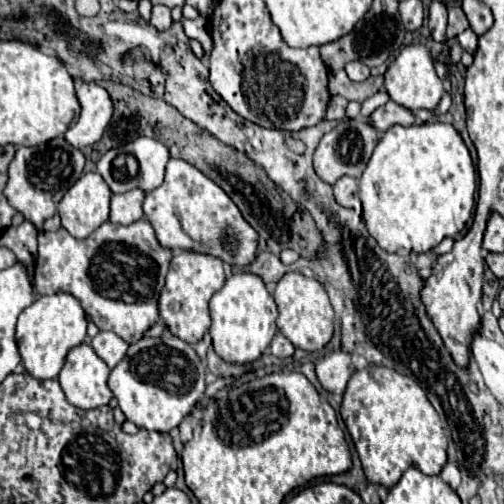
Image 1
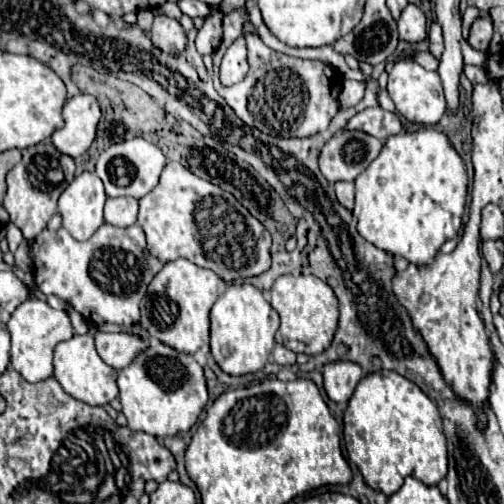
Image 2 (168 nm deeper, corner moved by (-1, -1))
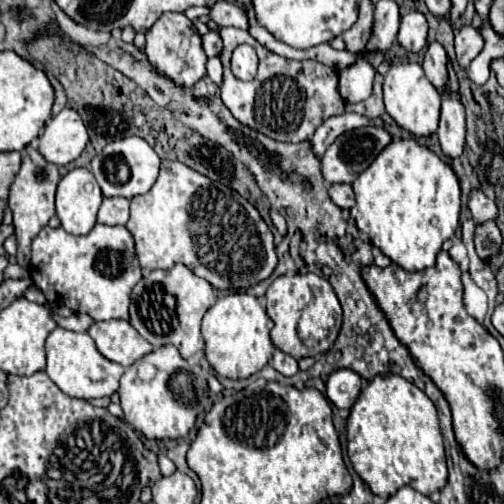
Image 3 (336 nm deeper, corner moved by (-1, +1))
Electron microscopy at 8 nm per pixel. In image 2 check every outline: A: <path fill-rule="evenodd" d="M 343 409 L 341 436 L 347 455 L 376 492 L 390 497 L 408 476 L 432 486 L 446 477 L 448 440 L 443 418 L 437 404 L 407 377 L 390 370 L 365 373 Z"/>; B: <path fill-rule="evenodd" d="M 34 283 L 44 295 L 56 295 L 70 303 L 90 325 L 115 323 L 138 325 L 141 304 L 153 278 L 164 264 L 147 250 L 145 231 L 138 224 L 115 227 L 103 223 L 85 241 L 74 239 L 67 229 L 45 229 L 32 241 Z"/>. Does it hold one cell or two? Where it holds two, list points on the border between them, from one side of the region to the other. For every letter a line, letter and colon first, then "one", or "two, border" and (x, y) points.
A: one
B: one

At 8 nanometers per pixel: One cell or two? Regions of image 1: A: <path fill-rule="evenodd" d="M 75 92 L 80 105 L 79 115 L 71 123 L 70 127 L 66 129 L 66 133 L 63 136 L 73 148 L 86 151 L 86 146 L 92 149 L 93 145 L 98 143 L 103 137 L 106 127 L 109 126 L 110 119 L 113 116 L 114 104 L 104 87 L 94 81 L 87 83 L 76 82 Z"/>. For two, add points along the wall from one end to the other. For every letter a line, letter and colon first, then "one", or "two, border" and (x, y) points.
A: one

